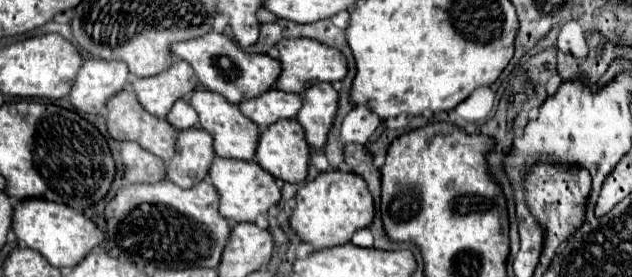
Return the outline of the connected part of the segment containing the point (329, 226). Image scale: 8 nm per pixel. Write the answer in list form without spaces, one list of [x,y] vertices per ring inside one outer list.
[[[347,171],[319,173],[315,181],[303,185],[297,191],[295,199],[297,205],[291,215],[291,227],[301,237],[301,241],[311,243],[315,249],[349,243],[353,233],[369,227],[375,217],[375,203],[367,189],[367,183],[363,177]]]

